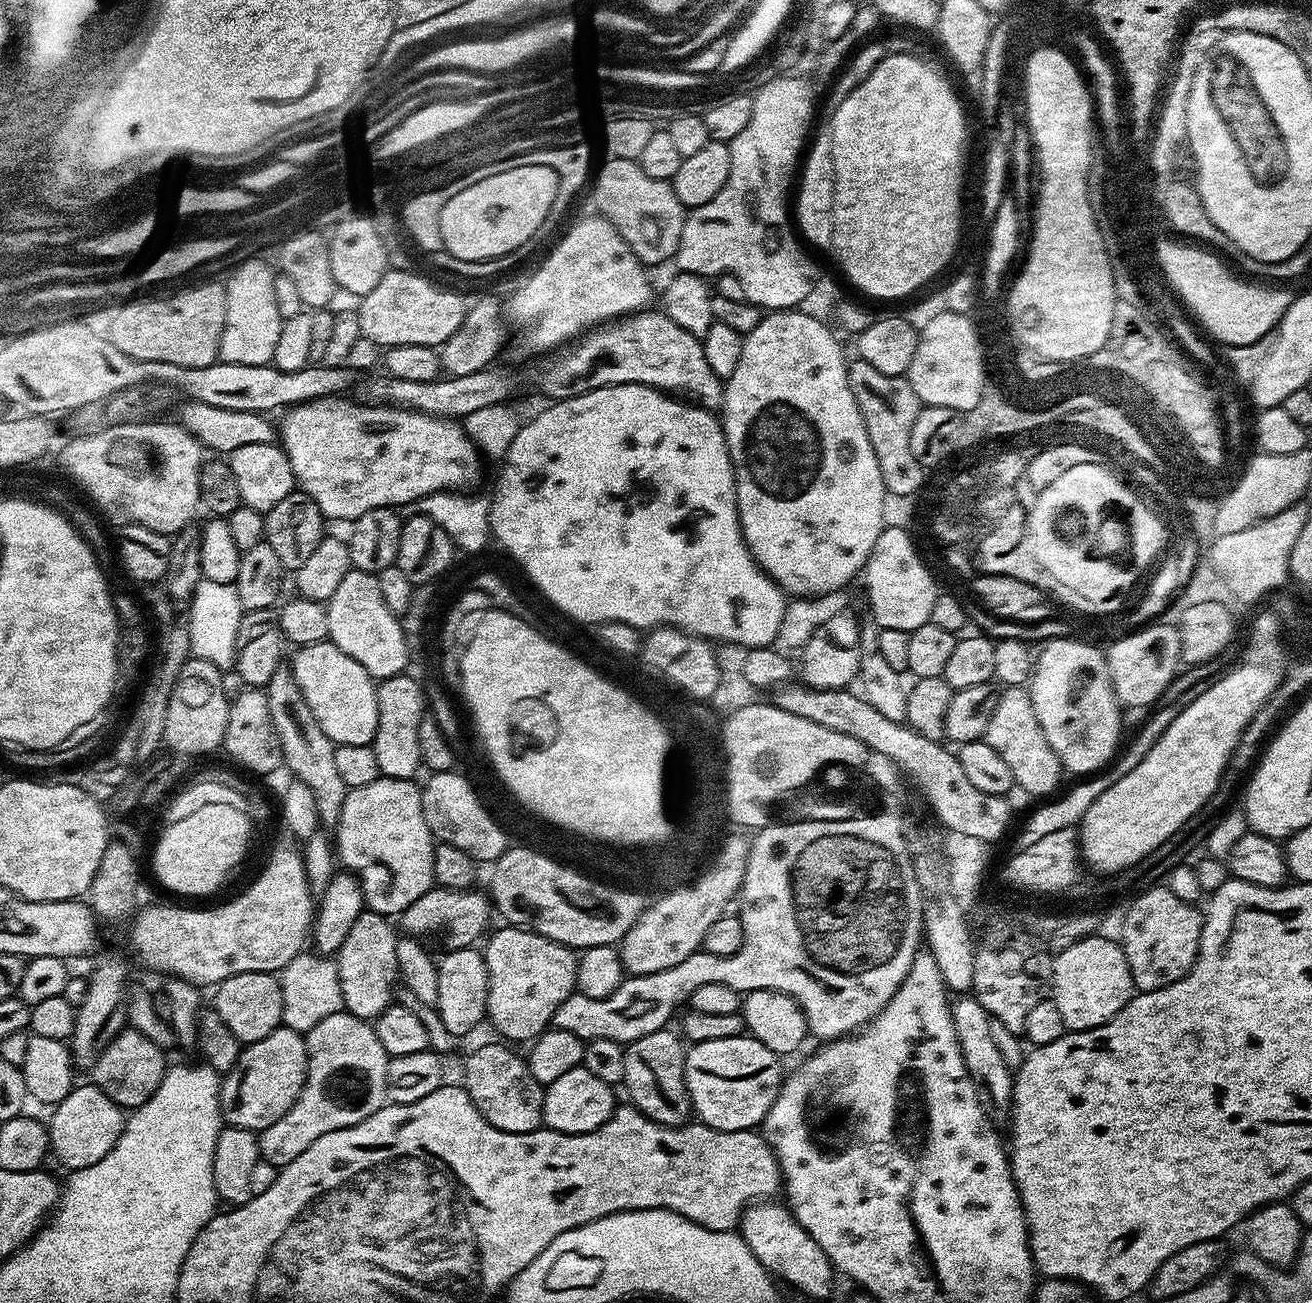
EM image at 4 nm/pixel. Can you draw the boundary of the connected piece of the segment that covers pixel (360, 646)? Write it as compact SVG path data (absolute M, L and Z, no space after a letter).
M348 572L338 590L334 590L326 602L326 607L330 618L328 639L338 646L338 650L354 658L354 662L361 664L377 681L401 675L407 669L404 667L409 667L403 626L382 599L382 590L378 590L373 573Z

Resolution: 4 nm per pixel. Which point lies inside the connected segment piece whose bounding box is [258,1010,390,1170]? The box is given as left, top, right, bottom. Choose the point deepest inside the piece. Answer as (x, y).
(345, 1082)

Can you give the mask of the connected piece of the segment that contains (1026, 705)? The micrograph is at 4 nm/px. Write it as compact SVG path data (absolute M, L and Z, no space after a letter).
M1008 686L1003 691L996 697L994 714L990 714L990 722L982 738L994 746L1006 766L1010 766L1010 774L1017 789L1021 788L1032 796L1044 796L1040 798L1051 797L1060 784L1062 765L1042 734L1029 689L1024 686Z

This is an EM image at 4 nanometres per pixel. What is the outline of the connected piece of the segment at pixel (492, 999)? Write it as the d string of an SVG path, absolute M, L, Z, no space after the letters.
M515 926L503 927L496 933L493 931L487 937L488 945L482 948L488 971L486 1020L495 1026L505 1041L532 1042L552 1024L552 1016L558 1006L573 995L578 956L565 944L554 942L537 932Z

